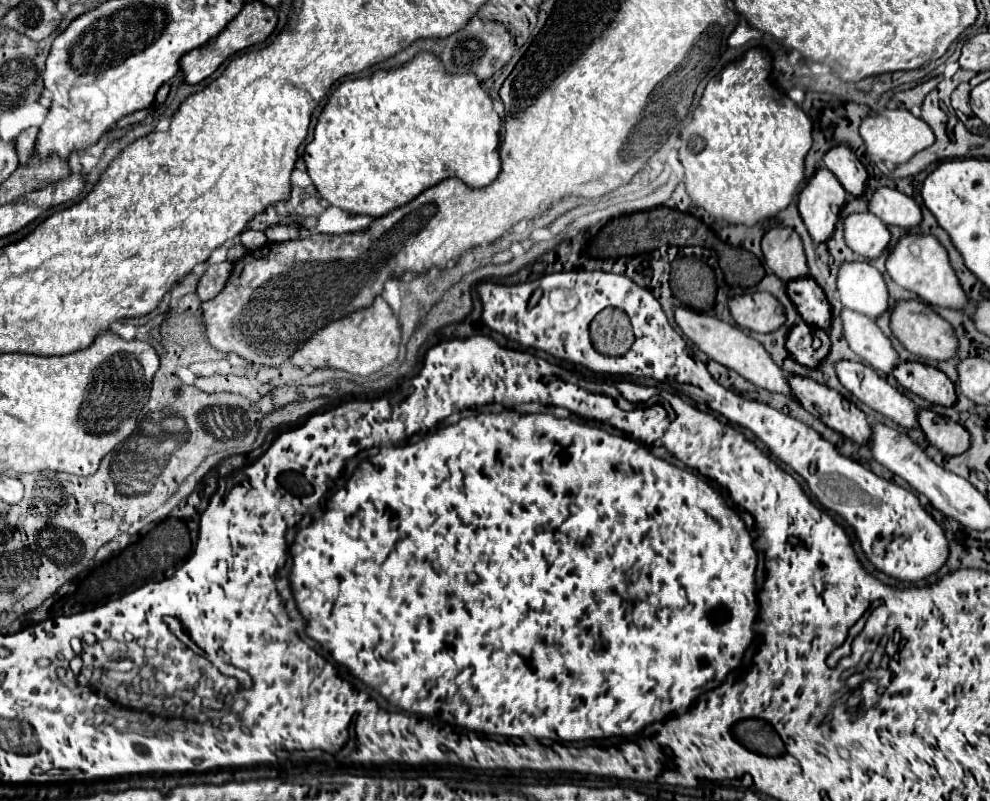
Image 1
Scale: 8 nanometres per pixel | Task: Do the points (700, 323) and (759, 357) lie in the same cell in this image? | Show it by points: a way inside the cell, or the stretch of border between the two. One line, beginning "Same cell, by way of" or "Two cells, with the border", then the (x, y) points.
Same cell, by way of (729, 343)

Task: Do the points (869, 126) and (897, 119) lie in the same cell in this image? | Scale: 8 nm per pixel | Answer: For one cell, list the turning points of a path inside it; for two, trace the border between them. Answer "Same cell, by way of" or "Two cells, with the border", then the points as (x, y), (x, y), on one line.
Same cell, by way of (887, 133)

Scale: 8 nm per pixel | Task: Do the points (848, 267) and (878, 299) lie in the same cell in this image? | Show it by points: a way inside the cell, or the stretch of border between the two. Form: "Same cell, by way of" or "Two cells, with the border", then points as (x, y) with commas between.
Same cell, by way of (858, 287)

